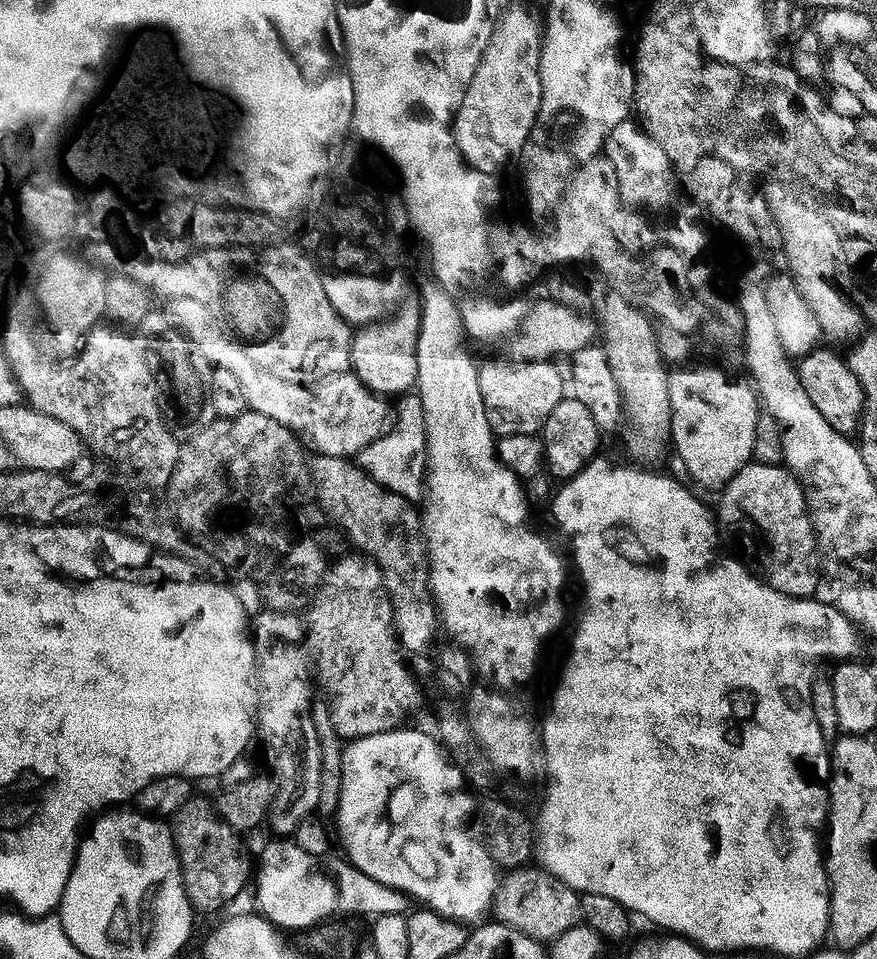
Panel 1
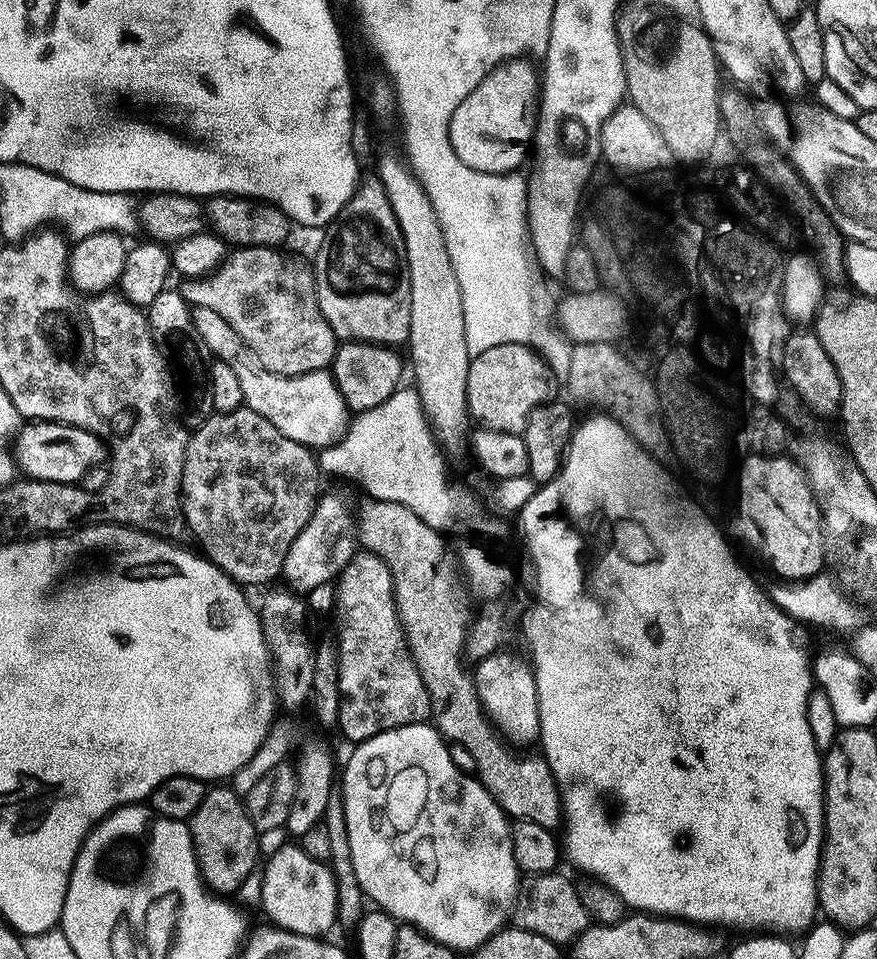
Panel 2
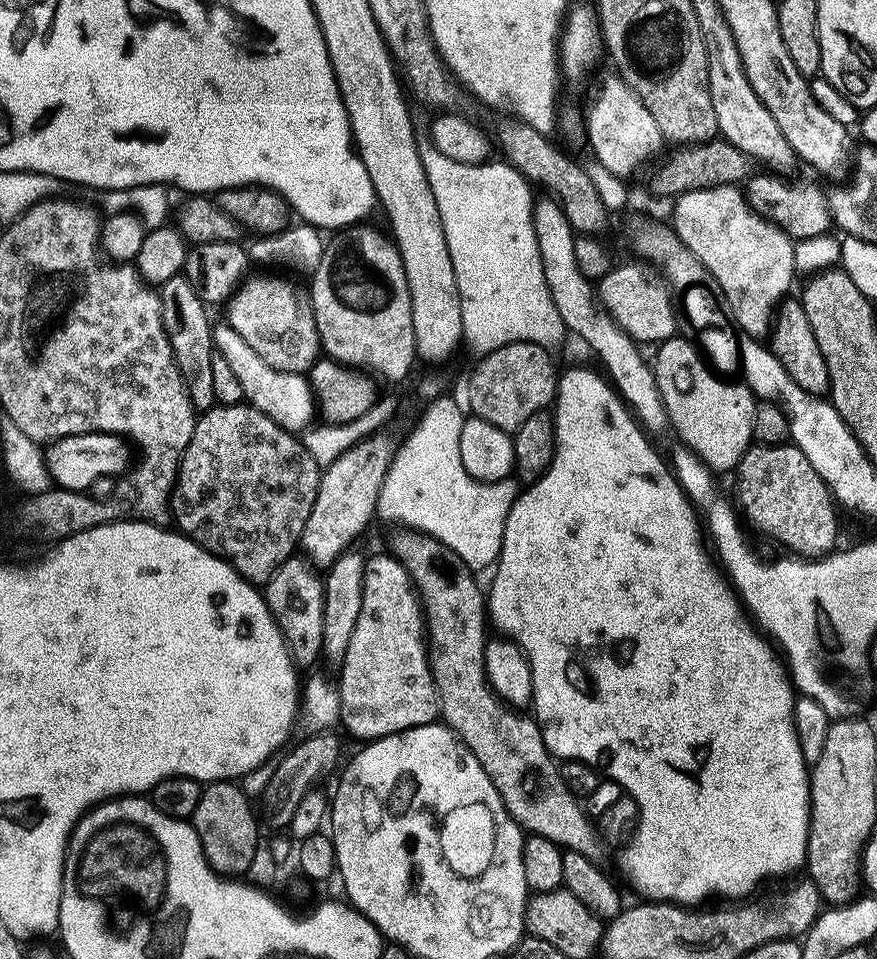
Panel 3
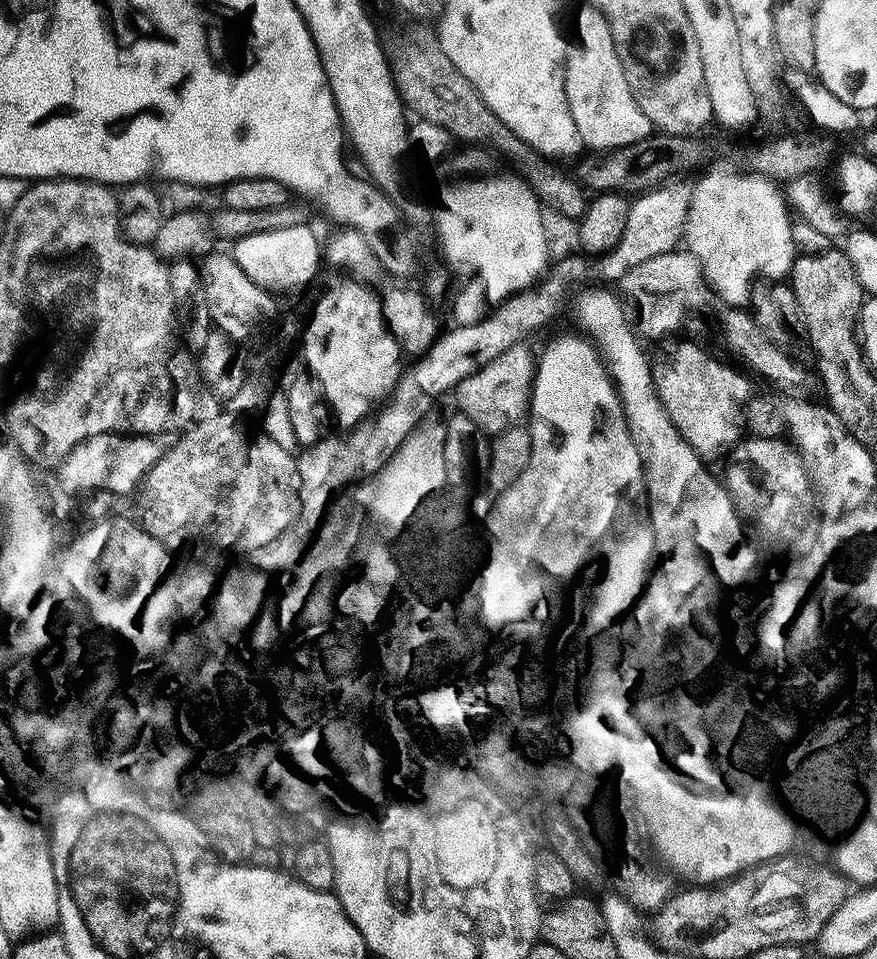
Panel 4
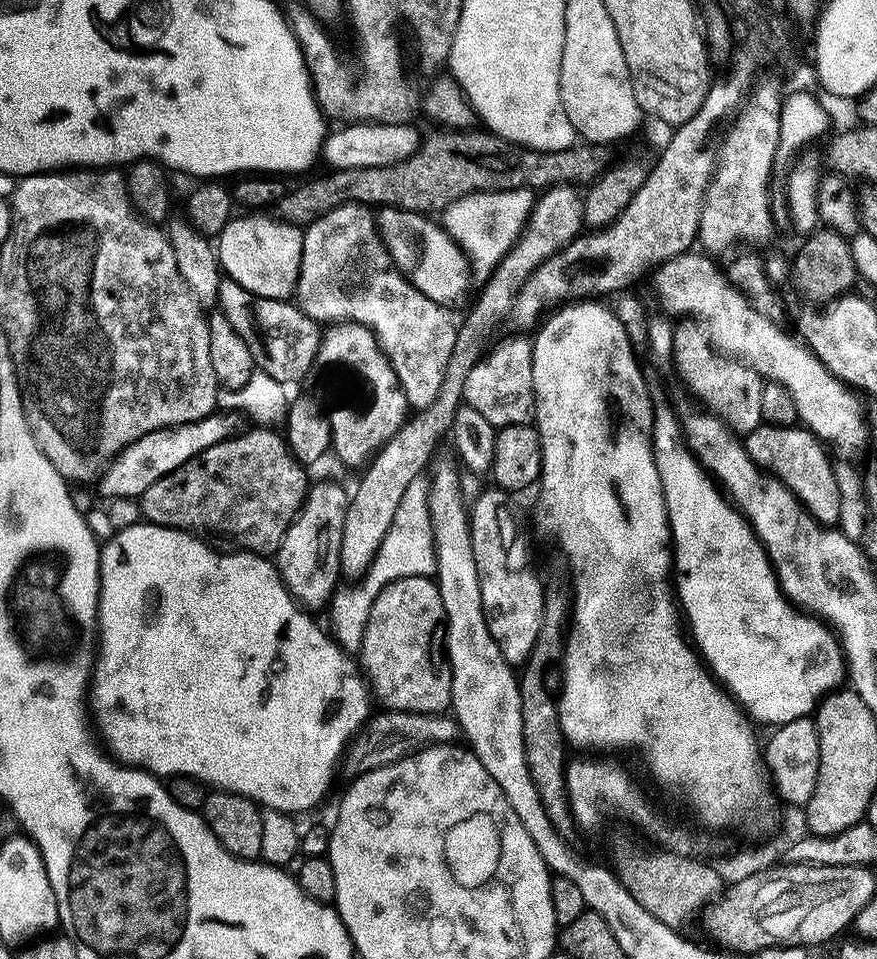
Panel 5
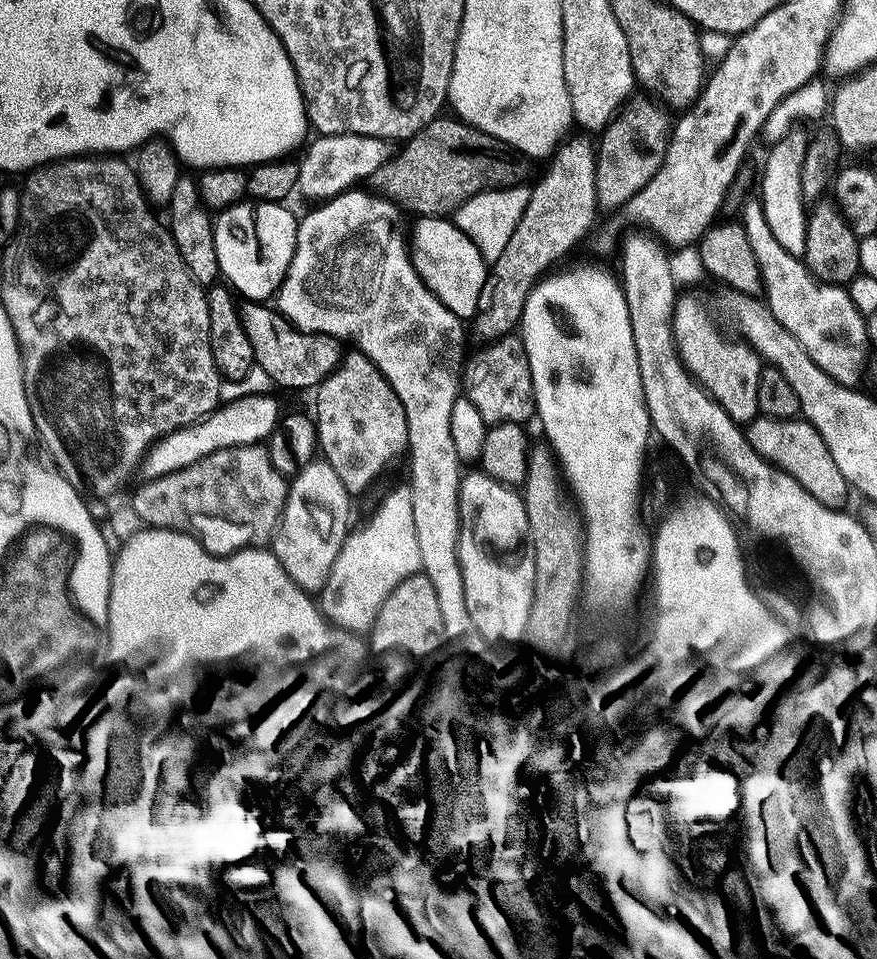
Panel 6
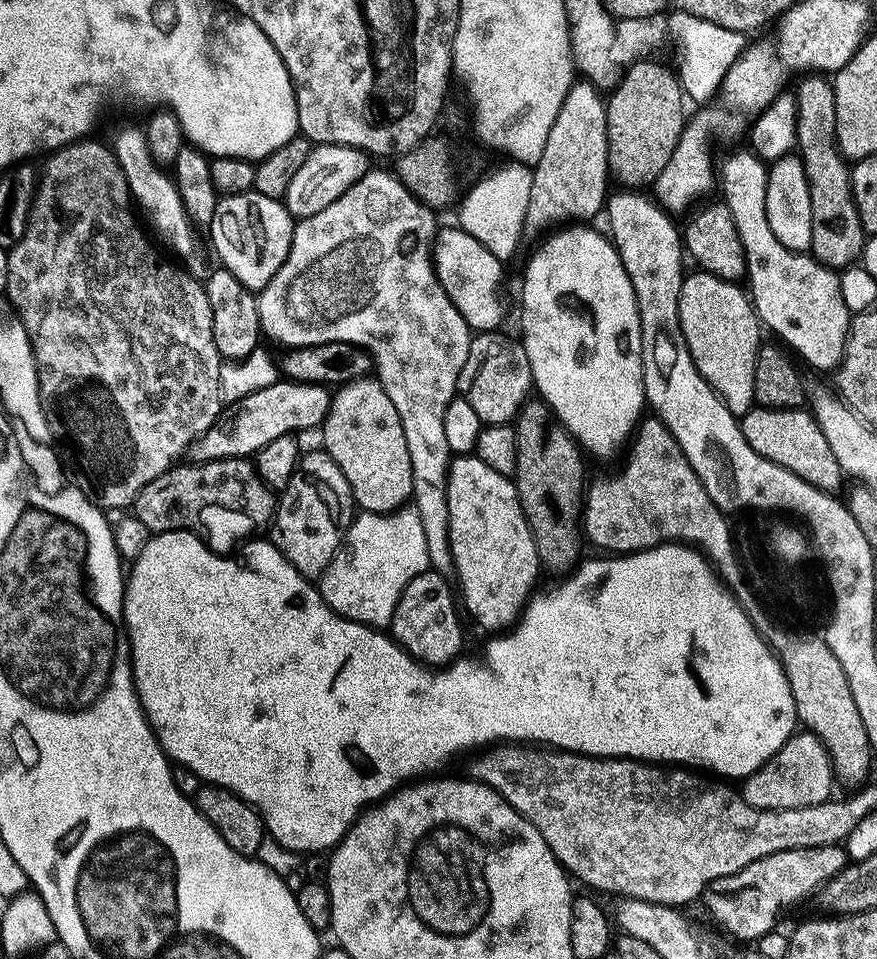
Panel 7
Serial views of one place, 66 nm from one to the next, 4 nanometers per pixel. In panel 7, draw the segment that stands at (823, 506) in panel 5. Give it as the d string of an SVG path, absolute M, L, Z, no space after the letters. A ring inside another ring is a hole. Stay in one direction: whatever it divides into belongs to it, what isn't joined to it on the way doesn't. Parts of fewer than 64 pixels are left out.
M757 406L753 408L750 414L742 417L740 429L746 438L746 442L750 442L750 446L754 446L754 450L758 454L762 454L762 458L790 470L790 474L798 474L798 478L810 482L810 486L818 486L818 490L836 494L841 491L839 488L846 483L844 472L838 466L838 458L834 458L834 450L830 450L830 442L826 442L826 434L811 411L774 410L773 408Z

